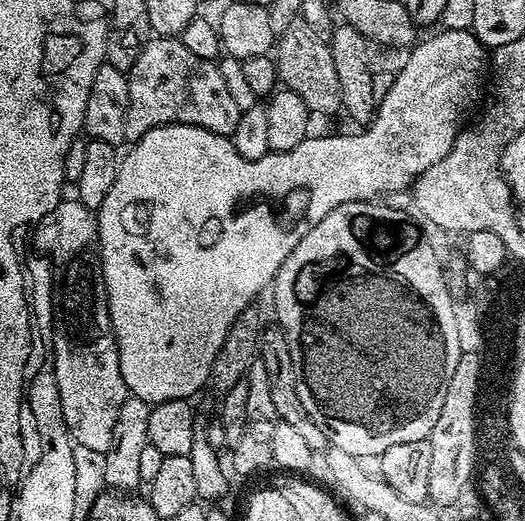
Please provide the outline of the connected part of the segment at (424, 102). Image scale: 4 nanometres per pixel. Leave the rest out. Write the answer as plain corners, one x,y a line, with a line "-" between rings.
441,28
440,33
433,37
421,40
411,46
408,58
400,69
400,74
392,81
388,90
383,90
378,101
378,108
370,122
360,133
336,133
333,137
316,137
310,135
298,147
290,147
290,151
281,153
268,152
262,155
262,159
246,159
238,155
236,148
232,146
229,138
218,135
214,131
206,131
202,127
193,125
163,125
146,131
131,146
128,154
120,157
118,175
114,179
114,187
102,199
102,207
96,213
98,223
98,235
100,236
100,262
102,263
102,275
104,286
108,292
108,314
112,324
112,334
116,336
118,347
118,363
122,367
122,379
126,383
129,394
152,405
160,405
163,401
182,401
195,398
195,393
203,385
209,384
212,375
212,364
238,315
243,309
249,308
252,301
260,292
267,290
276,279
276,273
286,263
286,255
298,247
302,235
310,231
334,207
342,203
354,203
355,201
370,201
380,199
383,193
400,193
409,188
450,147
454,147
456,137
460,134
464,113
468,113
476,105
480,92
484,89
484,65
486,69
486,46
472,34
471,29
446,29

